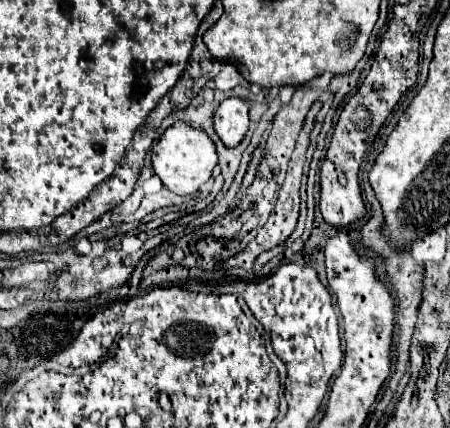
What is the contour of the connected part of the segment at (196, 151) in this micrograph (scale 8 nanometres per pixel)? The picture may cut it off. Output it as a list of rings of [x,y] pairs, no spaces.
[[[173,123],[151,149],[151,167],[161,183],[175,195],[195,193],[205,181],[209,181],[213,167],[217,165],[217,151],[213,141],[203,129],[195,129],[189,123]]]

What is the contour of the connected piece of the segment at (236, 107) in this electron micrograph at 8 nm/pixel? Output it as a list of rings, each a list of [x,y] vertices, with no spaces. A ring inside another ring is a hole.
[[[229,97],[225,99],[215,115],[213,115],[213,129],[225,147],[237,147],[249,129],[249,107],[243,99]]]

